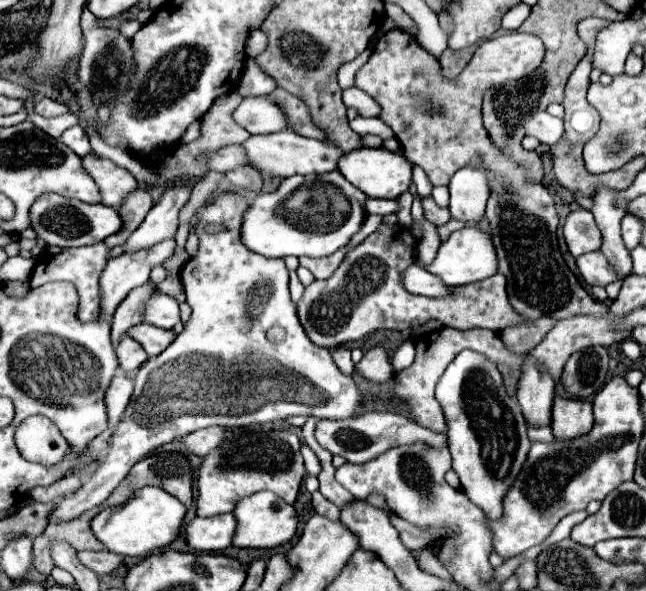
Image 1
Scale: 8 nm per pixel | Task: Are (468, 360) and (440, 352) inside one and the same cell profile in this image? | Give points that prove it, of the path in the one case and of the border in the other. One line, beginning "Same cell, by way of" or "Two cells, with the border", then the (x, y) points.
Two cells, with the border (435, 392), (438, 381), (442, 378), (448, 365), (463, 350), (477, 351), (487, 355), (488, 359), (493, 361), (493, 364), (497, 364)

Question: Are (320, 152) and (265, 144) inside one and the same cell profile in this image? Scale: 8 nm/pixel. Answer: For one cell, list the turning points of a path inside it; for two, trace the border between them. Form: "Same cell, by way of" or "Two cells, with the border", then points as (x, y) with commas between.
Same cell, by way of (294, 153)

